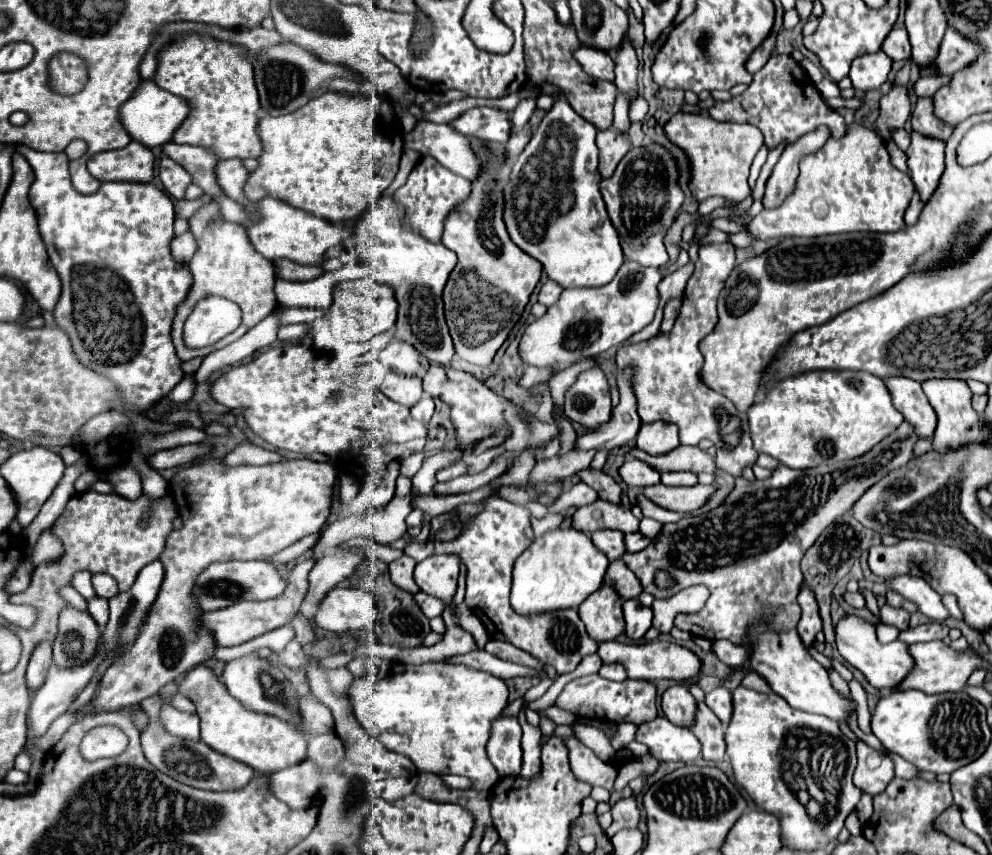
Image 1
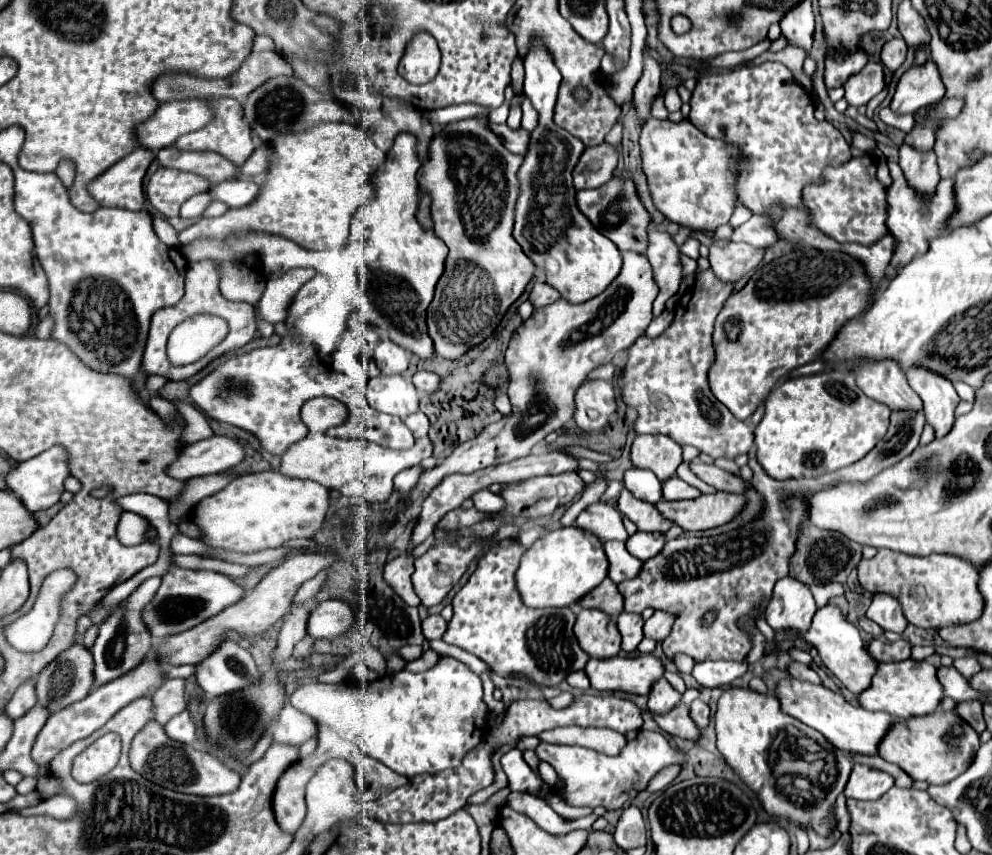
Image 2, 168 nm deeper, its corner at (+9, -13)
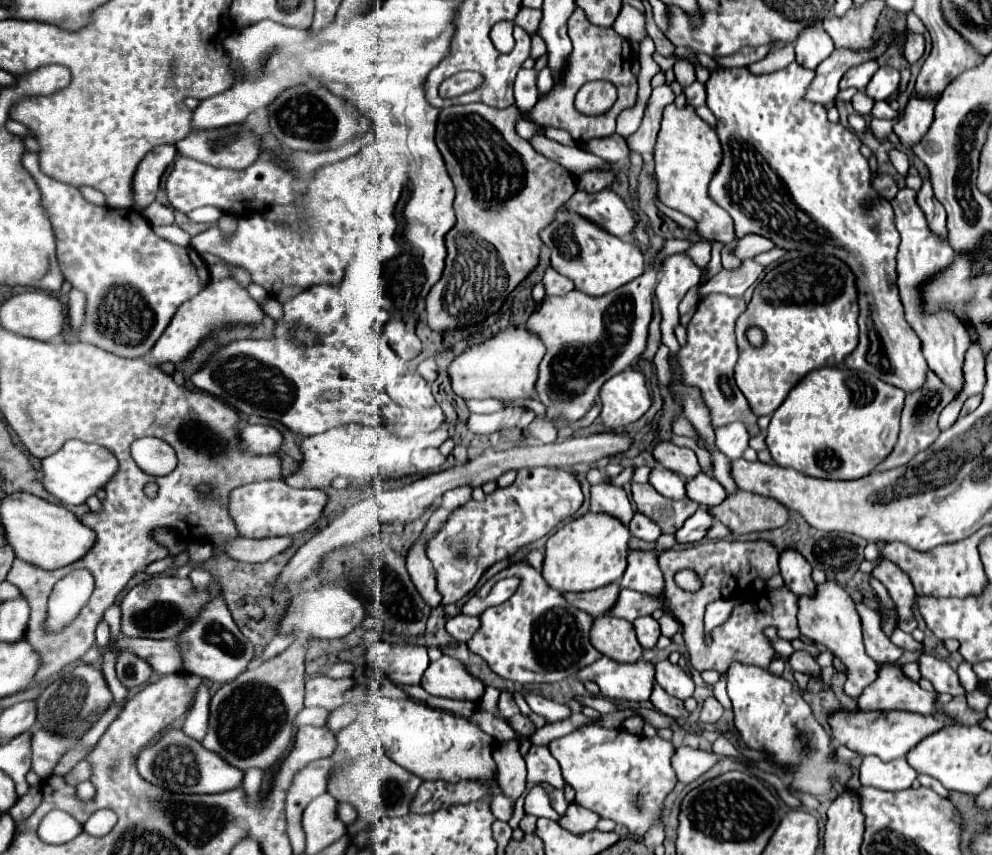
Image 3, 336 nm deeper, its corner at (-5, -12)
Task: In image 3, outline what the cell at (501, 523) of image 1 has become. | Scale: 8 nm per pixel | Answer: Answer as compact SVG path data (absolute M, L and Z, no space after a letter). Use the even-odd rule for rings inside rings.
M527 562L513 564L507 570L495 574L479 588L477 596L487 596L489 588L497 580L509 576L517 576L521 580L517 592L501 606L487 608L481 614L483 630L479 630L467 642L469 650L479 654L495 674L521 684L559 682L575 676L581 668L601 658L601 654L589 642L593 618L587 612L571 608L571 604L567 604L559 592L547 586L541 572L533 570Z

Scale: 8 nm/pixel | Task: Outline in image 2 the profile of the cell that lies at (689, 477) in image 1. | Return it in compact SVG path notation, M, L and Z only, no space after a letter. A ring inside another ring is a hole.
M671 477L663 483L663 499L665 501L679 501L679 499L695 499L699 497L699 489L691 487L689 483L681 481L679 477Z

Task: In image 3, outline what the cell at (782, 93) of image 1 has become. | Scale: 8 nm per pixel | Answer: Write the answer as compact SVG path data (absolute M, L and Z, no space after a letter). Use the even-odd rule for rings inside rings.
M789 64L783 70L771 72L771 74L761 74L755 76L751 74L747 68L715 68L709 70L709 80L705 82L705 90L707 90L707 106L713 110L713 114L717 116L717 136L721 140L721 148L723 148L723 158L719 168L715 170L711 182L709 182L709 196L729 212L729 216L735 222L735 236L743 238L747 234L759 234L769 238L777 248L785 248L785 250L801 250L807 254L813 252L821 252L821 254L833 254L835 258L843 260L851 272L855 274L855 286L857 286L857 296L859 296L859 346L845 358L845 366L853 368L853 370L863 370L869 372L897 388L903 388L905 392L911 392L915 388L919 388L919 384L923 384L923 372L927 372L927 362L923 358L921 352L921 344L919 338L915 336L913 328L907 324L905 314L903 314L903 304L899 300L899 290L895 284L895 252L899 246L899 232L893 224L893 208L889 204L889 200L881 198L869 184L869 164L867 158L861 154L861 140L855 136L855 132L851 132L849 128L841 126L841 124L831 124L827 120L827 110L821 104L811 104L807 100L803 100L803 92L807 90L807 84L813 80L813 72L803 72L803 68L799 68L799 64Z

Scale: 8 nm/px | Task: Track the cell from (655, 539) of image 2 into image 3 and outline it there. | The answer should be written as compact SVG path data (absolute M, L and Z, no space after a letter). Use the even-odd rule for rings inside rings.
M699 506L699 510L695 512L695 516L691 516L683 528L679 528L677 532L677 542L699 542L707 536L707 530L713 526L713 516L709 514L709 508Z

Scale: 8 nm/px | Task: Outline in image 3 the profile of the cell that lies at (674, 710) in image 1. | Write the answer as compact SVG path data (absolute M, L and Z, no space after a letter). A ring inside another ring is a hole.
M669 660L657 662L655 680L663 690L667 690L671 696L675 696L679 700L687 700L693 696L695 684L693 684L691 676L679 664L671 664Z

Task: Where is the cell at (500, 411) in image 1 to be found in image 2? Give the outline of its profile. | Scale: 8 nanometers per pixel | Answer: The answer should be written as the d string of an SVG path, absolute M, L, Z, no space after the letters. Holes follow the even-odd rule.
M419 371L413 375L413 385L421 395L433 395L441 389L441 379L435 373L429 371Z

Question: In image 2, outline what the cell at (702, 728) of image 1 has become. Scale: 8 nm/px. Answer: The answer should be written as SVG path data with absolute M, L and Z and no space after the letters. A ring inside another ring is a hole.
M679 703L673 713L667 713L665 717L655 717L657 725L667 731L673 737L685 739L685 741L699 741L701 729L695 725L695 721L689 715L689 707L685 703Z

